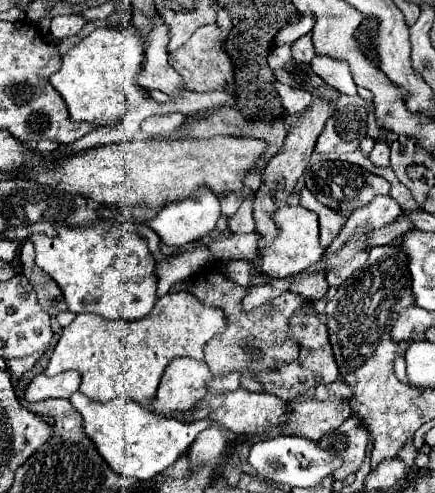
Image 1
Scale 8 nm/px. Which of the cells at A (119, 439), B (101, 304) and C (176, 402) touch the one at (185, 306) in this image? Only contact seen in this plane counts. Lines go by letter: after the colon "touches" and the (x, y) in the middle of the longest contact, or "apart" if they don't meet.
A: touches (107, 401)
B: touches (121, 318)
C: touches (167, 365)

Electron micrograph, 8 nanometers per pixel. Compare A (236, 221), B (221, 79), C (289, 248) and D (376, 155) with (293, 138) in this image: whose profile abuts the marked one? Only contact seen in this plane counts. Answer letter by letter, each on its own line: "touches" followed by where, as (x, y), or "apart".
A: touches (252, 212)
B: apart
C: touches (275, 226)
D: apart

